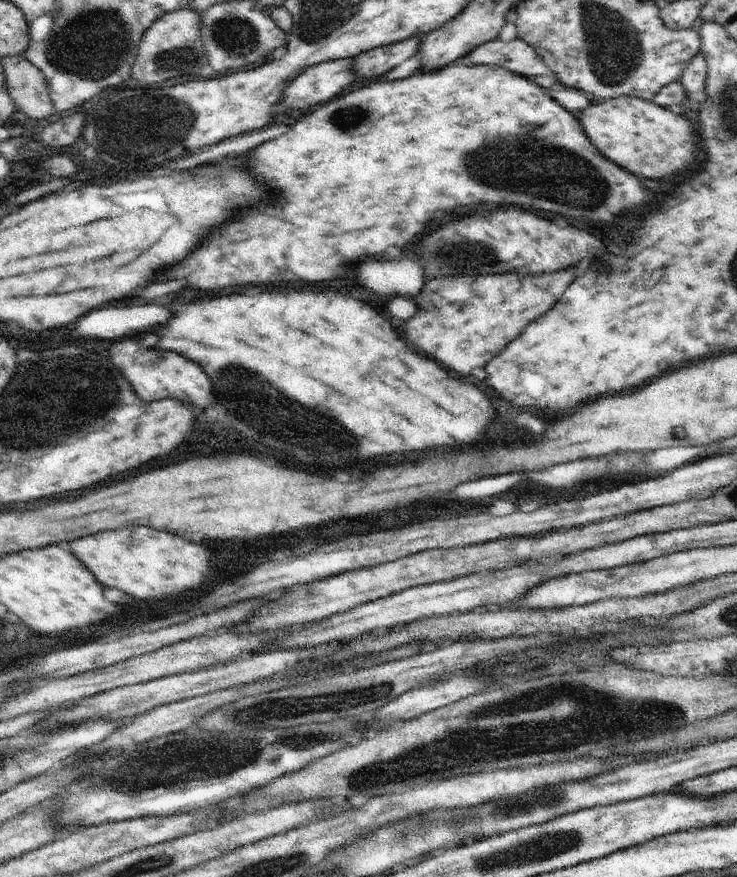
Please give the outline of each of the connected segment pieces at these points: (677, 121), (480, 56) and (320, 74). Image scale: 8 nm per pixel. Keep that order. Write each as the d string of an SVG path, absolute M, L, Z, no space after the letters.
M618 96L604 101L595 101L578 112L582 126L592 144L608 156L608 160L626 168L628 172L644 178L670 178L686 172L694 172L700 160L706 160L698 134L688 118L682 117L654 101L638 97Z
M501 36L488 41L474 49L467 55L468 60L476 64L490 64L490 66L504 66L522 76L540 76L552 78L553 72L544 60L536 54L532 46L528 46L522 39L504 40Z
M354 58L338 59L304 70L284 88L282 104L290 110L304 112L310 108L310 104L314 108L318 104L330 102L356 81L352 62Z

